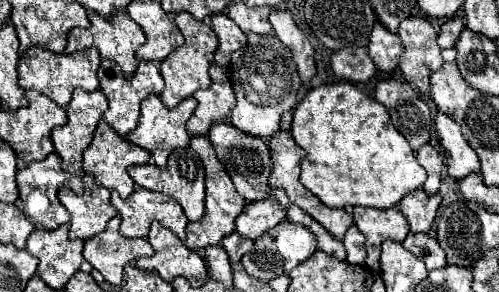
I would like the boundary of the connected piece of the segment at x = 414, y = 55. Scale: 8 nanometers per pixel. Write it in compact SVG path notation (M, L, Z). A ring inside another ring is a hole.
M413 16L401 22L397 34L405 46L399 60L405 82L415 86L421 94L429 94L429 76L443 64L435 28L427 18Z

